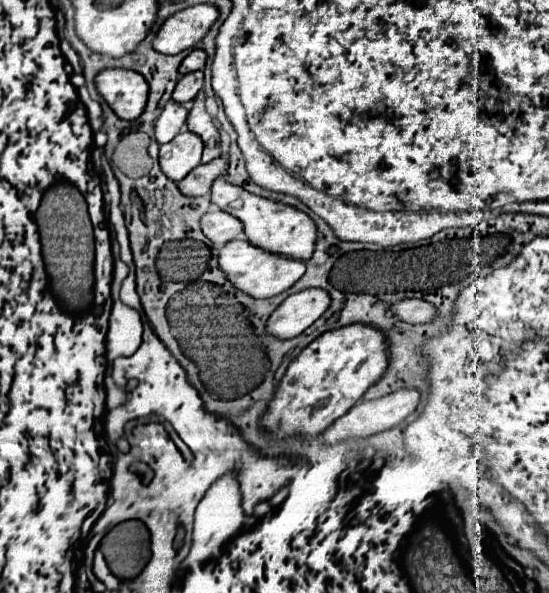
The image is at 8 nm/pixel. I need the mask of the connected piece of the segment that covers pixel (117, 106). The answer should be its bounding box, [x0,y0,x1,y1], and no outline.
[95,68,149,120]

